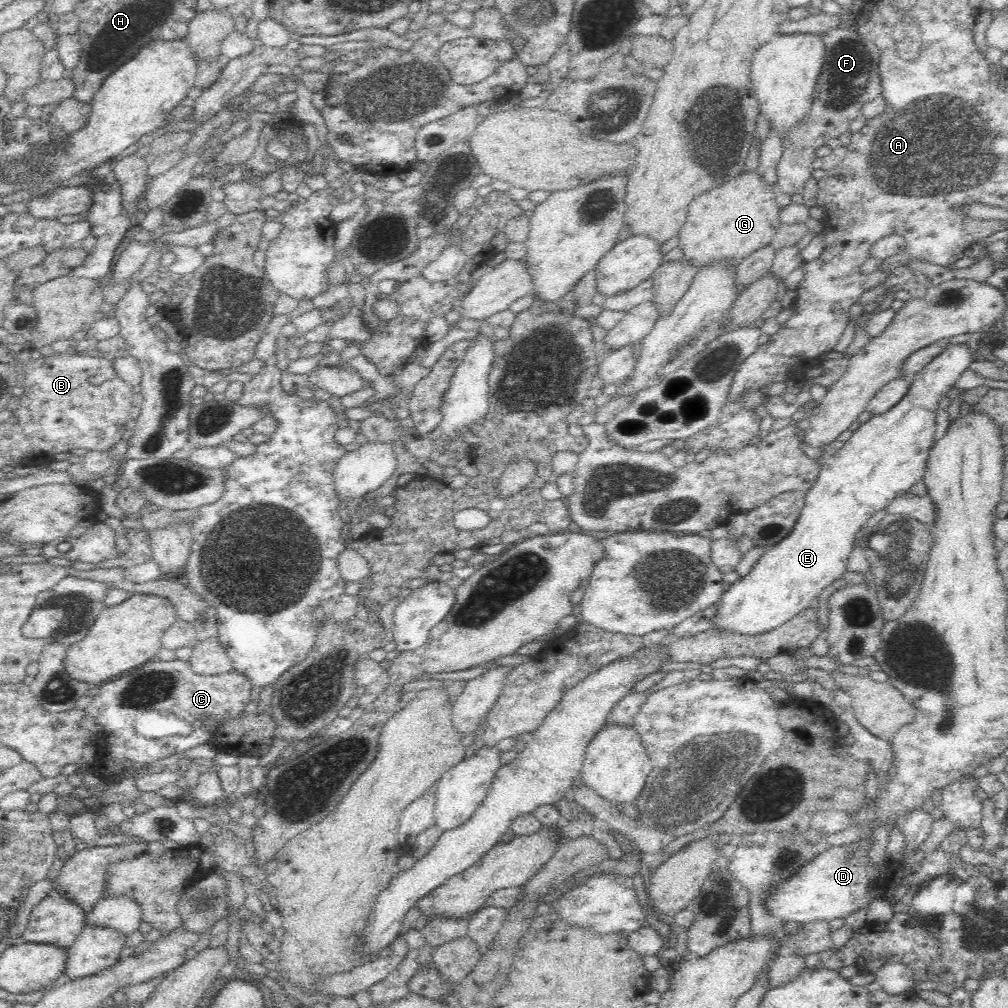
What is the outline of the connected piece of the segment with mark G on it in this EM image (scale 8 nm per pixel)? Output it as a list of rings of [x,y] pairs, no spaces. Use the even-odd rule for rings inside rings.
[[[757,170],[744,172],[734,180],[728,180],[720,188],[714,188],[698,196],[690,204],[688,220],[680,232],[680,248],[684,258],[702,268],[714,260],[726,260],[730,266],[738,266],[750,252],[771,244],[781,226],[776,193],[759,176]]]

